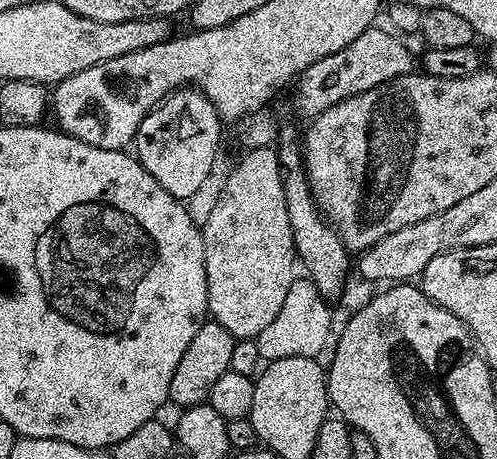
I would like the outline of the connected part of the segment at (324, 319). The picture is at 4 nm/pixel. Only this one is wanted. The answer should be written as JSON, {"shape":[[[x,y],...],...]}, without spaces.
{"shape":[[[310,279],[295,280],[289,287],[289,295],[285,295],[285,303],[282,305],[281,311],[277,311],[277,319],[273,319],[273,323],[269,323],[269,327],[265,327],[265,331],[259,333],[257,351],[260,358],[267,363],[277,359],[289,359],[290,357],[318,358],[319,352],[326,347],[327,340],[329,340],[329,345],[333,337],[333,329],[331,333],[331,309],[332,306],[321,296]]]}

